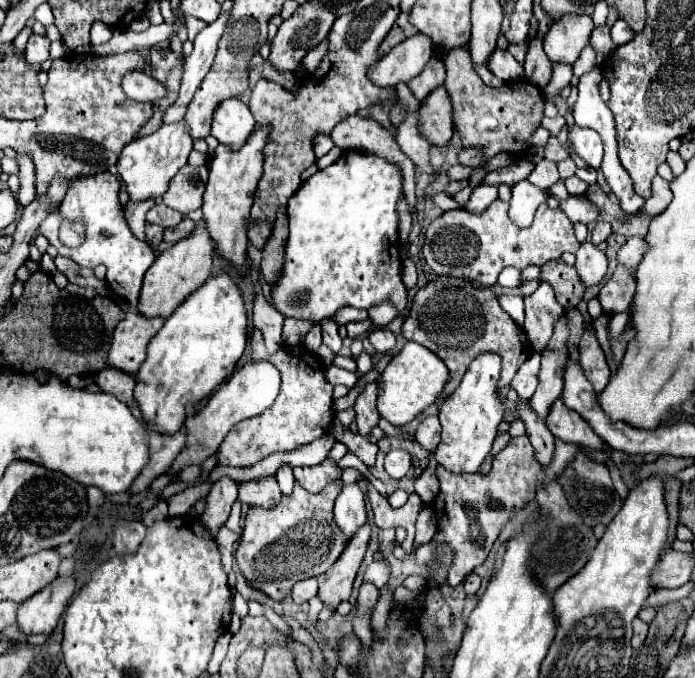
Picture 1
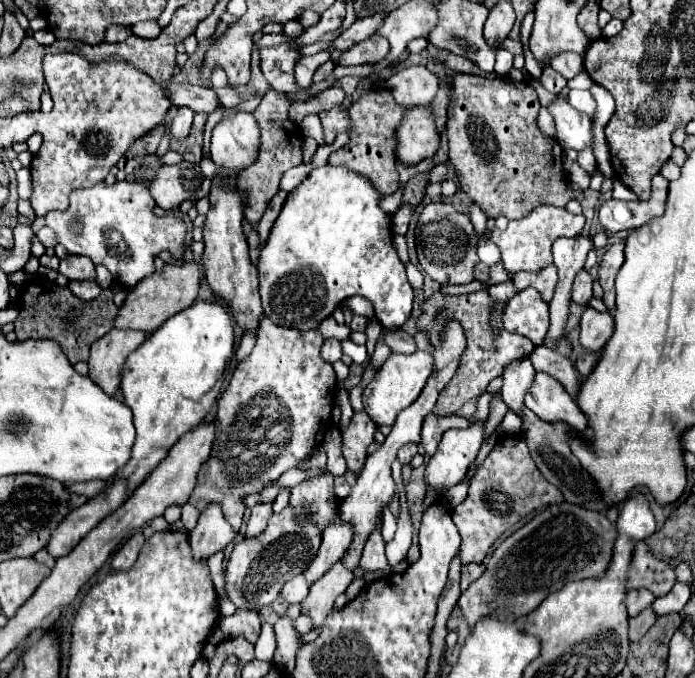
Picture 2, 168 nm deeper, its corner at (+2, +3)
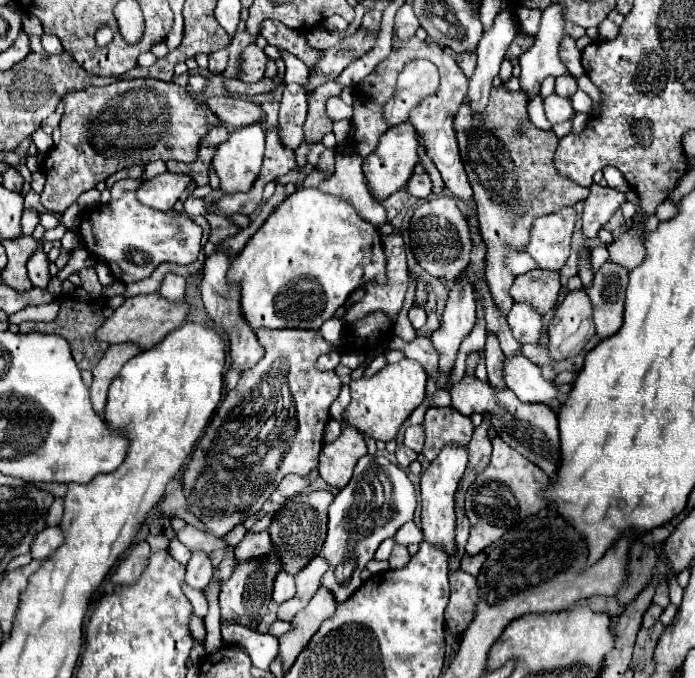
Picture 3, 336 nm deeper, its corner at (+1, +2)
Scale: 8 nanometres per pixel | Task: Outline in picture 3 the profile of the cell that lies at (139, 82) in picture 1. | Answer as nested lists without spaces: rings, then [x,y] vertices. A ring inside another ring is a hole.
[[[222,96],[222,98],[210,98],[208,108],[220,116],[224,124],[230,124],[232,128],[244,128],[250,124],[262,124],[266,120],[266,114],[260,104],[252,100],[244,100],[238,96]]]

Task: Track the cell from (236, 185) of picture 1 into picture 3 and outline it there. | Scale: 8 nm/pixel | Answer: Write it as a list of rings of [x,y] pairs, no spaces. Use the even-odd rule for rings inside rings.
[[[220,248],[216,250],[216,254],[212,254],[212,256],[206,258],[204,278],[202,278],[202,284],[200,284],[200,292],[202,292],[202,302],[204,302],[206,314],[210,316],[212,322],[220,324],[222,330],[226,332],[226,336],[228,336],[228,344],[230,344],[230,368],[234,368],[238,372],[244,372],[244,370],[254,368],[258,364],[258,360],[264,356],[264,352],[262,352],[262,346],[256,340],[254,330],[244,322],[244,318],[240,314],[240,292],[238,292],[238,286],[226,284],[226,270],[230,266],[230,260],[232,260],[232,256],[222,254]]]

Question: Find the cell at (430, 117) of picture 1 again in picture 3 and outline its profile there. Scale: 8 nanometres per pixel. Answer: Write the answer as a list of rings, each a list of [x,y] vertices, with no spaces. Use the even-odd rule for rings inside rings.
[[[410,122],[406,124],[400,124],[400,126],[394,126],[394,128],[388,128],[382,136],[380,136],[380,142],[378,142],[378,148],[364,160],[362,164],[362,170],[364,170],[364,178],[366,178],[366,186],[370,190],[370,194],[376,198],[376,200],[386,200],[390,194],[394,194],[396,190],[404,188],[408,178],[412,176],[412,170],[414,166],[418,164],[418,154],[416,154],[416,148],[418,148],[418,140],[416,140],[416,130]]]

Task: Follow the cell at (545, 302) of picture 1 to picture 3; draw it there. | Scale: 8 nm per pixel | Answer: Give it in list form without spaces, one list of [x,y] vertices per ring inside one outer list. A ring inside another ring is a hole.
[[[514,304],[508,312],[508,324],[520,344],[536,344],[542,332],[542,316],[530,304]]]

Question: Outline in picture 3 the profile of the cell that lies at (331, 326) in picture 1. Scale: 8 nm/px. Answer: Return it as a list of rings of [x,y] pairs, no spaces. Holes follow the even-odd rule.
[[[332,352],[332,354],[322,354],[322,356],[318,358],[318,362],[316,362],[316,366],[318,366],[320,370],[334,370],[338,364],[340,364],[340,354],[336,354],[336,352]]]

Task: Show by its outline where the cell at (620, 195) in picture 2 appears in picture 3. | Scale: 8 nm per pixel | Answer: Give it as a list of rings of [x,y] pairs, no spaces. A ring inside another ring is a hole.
[[[665,200],[656,209],[656,217],[660,221],[666,221],[675,217],[678,214],[678,207],[676,202],[668,202]]]

